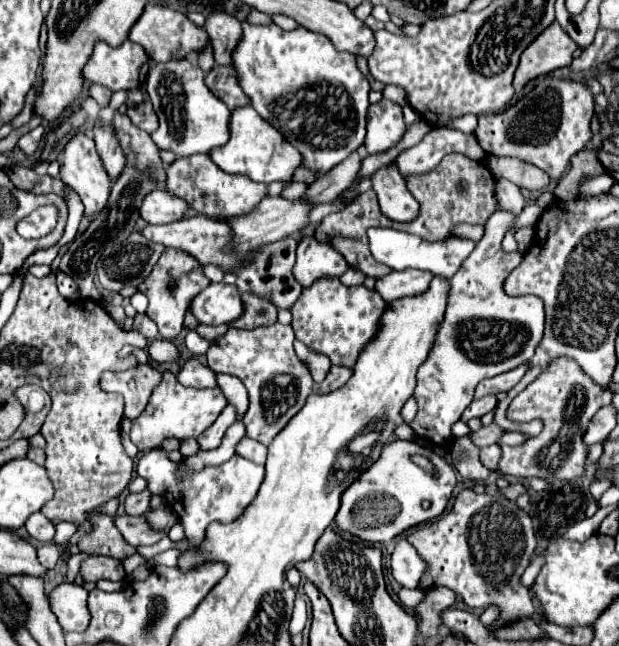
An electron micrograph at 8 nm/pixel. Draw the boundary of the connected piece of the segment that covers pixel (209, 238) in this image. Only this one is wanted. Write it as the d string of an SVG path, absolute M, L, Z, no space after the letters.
M205 215L187 217L187 219L181 219L175 223L167 223L167 225L145 225L145 229L141 229L141 235L153 243L163 243L165 247L173 247L173 249L183 249L183 251L191 253L201 265L219 263L223 267L223 271L237 269L243 259L243 257L235 257L231 251L231 229L225 223L205 217Z

